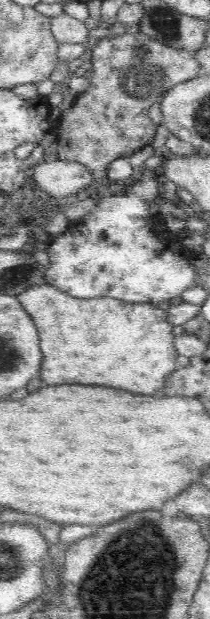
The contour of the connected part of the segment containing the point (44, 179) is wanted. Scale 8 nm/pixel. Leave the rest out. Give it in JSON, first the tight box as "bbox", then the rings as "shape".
{"bbox":[31,161,93,200],"shape":[[[69,161],[41,162],[31,172],[32,187],[58,200],[73,198],[77,191],[93,184],[93,176],[85,166]]]}

